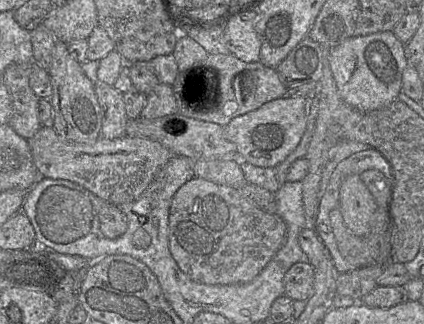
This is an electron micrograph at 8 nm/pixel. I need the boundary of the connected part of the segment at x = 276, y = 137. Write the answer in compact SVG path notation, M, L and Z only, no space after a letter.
M280 97L253 111L234 117L224 126L224 137L236 145L237 156L241 161L262 168L271 168L276 167L294 151L306 129L306 122L306 97Z

